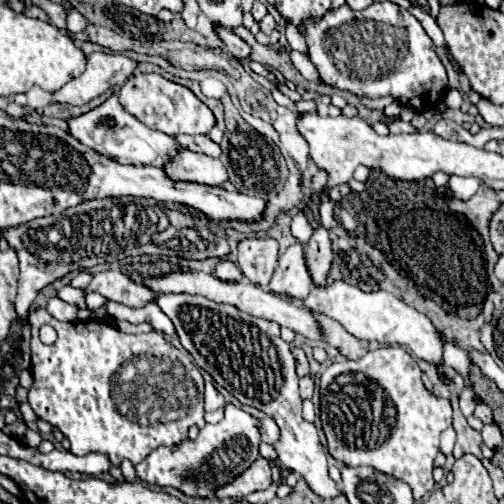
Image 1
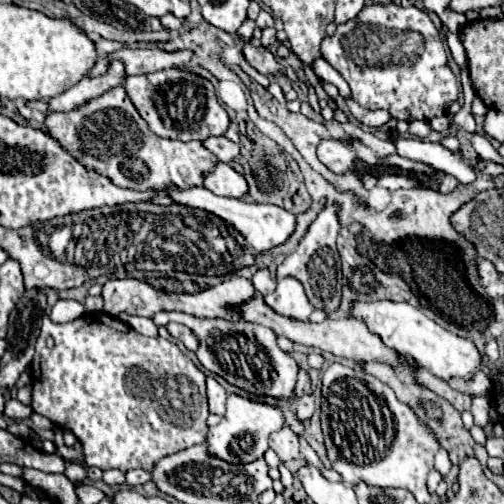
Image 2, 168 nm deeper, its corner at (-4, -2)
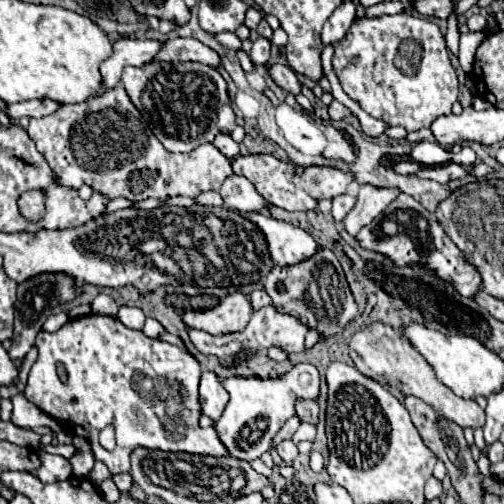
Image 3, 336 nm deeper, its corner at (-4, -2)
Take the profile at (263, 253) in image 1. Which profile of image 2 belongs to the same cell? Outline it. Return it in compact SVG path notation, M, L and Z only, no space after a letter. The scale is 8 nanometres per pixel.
M260 269L260 271L254 275L252 283L254 283L254 287L256 287L256 291L258 291L260 295L268 295L268 293L272 293L272 291L276 289L276 281L270 277L268 269Z

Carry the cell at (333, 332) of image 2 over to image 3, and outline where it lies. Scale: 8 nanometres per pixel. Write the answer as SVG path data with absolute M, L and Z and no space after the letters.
M372 323L360 331L354 333L350 341L350 357L360 373L364 373L370 379L376 379L378 383L388 383L394 385L404 395L414 395L436 407L446 419L456 421L460 427L482 427L484 425L484 409L474 401L474 399L462 399L454 395L446 385L438 383L434 377L434 371L428 367L424 357L400 335L384 325L384 323Z

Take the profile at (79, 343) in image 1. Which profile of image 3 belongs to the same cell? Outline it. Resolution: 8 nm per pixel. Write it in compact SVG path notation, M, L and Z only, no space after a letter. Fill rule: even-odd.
M86 315L70 319L64 327L54 333L40 331L36 337L38 359L30 369L28 385L24 395L46 415L56 419L62 429L70 435L84 437L92 443L94 457L102 461L112 475L130 471L130 455L138 447L160 449L160 451L186 451L200 455L226 455L226 447L220 443L212 427L202 429L198 419L202 415L198 401L198 385L202 367L200 363L184 349L146 337L142 331L124 327L118 319L108 315ZM58 363L66 369L66 383L58 377ZM112 425L116 431L116 449L106 451L98 443L98 435L104 427Z

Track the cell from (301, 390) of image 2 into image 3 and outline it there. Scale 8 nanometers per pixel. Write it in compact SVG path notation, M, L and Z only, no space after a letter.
M298 399L296 401L296 413L298 413L300 421L316 423L316 419L318 419L318 403L314 399Z

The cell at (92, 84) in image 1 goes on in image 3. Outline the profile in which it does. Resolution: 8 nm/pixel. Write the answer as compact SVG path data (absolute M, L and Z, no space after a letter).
M182 37L164 41L160 51L154 55L154 61L168 61L168 63L198 61L198 63L204 63L210 67L220 65L220 57L216 51L212 51L198 39L182 39Z

